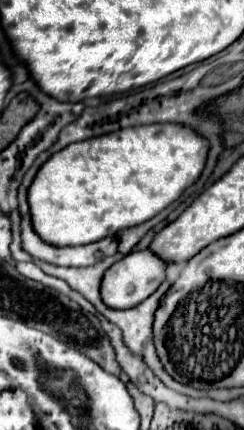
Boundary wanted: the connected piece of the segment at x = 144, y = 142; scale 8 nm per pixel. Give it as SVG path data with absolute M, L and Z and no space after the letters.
M180 124L132 126L108 136L90 138L66 146L48 158L28 188L28 206L34 232L52 246L82 246L114 236L124 228L142 224L172 204L192 186L206 162L208 142Z

